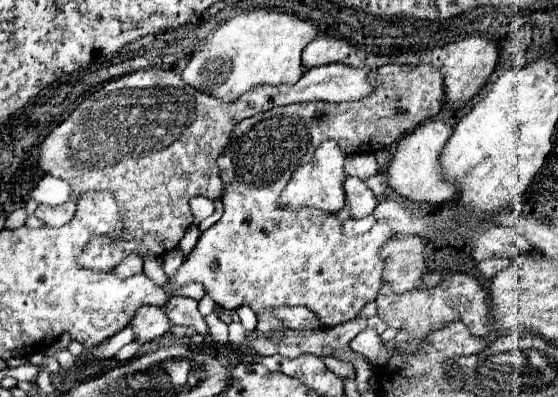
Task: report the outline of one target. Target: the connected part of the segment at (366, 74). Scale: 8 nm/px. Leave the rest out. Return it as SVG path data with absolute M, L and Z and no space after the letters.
M316 35L314 41L306 45L302 51L302 63L308 69L302 79L296 85L262 85L252 87L246 91L246 95L240 95L234 103L226 103L214 95L206 95L184 83L184 79L166 69L142 69L134 71L130 75L118 77L114 81L108 81L100 85L94 93L90 93L74 111L72 115L62 121L40 145L40 167L54 177L60 177L72 185L72 199L68 203L50 207L50 205L38 205L34 215L46 223L46 225L64 225L74 215L74 199L82 195L84 191L112 191L118 207L122 209L122 235L116 241L110 239L92 239L90 245L84 249L84 255L78 259L80 265L88 269L112 269L116 267L124 257L128 257L132 251L138 251L140 255L146 255L148 251L172 251L178 247L182 235L186 233L186 227L192 223L192 211L188 201L196 195L204 195L212 201L222 197L224 181L220 177L216 159L224 151L230 139L230 131L236 123L252 117L254 113L268 111L278 105L288 103L302 103L302 101L356 101L374 91L374 85L370 83L370 73L374 67L380 67L384 63L432 63L438 65L444 73L444 89L446 89L446 101L452 107L462 107L466 101L470 101L488 81L498 61L498 47L494 41L486 37L464 37L460 41L452 41L442 47L434 47L430 51L420 53L402 53L394 59L388 59L386 55L372 55L366 53L360 47L354 47L346 43L344 39L328 37L328 35Z

